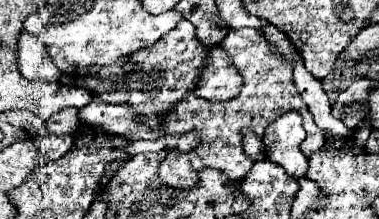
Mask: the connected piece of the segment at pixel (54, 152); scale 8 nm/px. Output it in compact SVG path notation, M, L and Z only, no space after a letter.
M69 134L57 136L57 138L41 138L41 142L39 142L39 150L41 150L41 154L45 154L45 162L59 160L71 148L73 148L73 138Z

